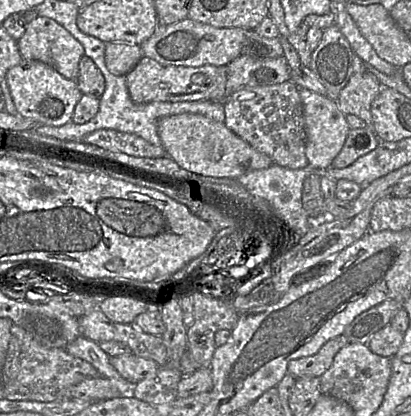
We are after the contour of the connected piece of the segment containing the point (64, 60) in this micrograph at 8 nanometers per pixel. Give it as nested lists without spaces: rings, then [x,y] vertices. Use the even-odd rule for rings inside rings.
[[[38,16],[29,22],[25,33],[17,41],[23,60],[41,61],[54,68],[63,77],[76,81],[79,74],[79,62],[85,55],[83,45],[55,20]]]

